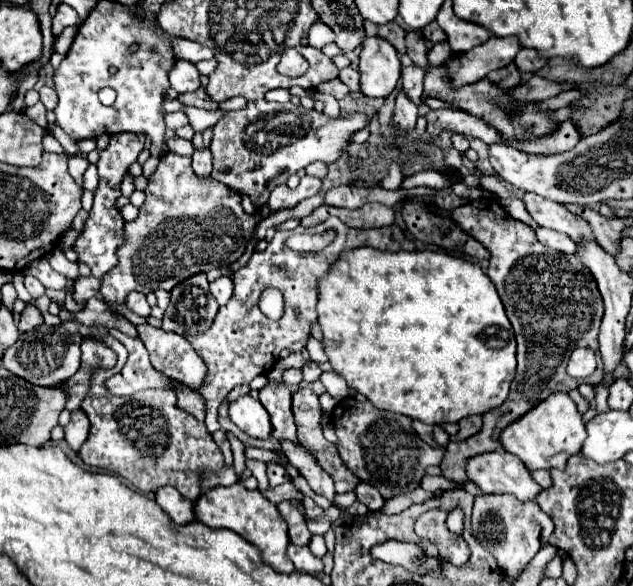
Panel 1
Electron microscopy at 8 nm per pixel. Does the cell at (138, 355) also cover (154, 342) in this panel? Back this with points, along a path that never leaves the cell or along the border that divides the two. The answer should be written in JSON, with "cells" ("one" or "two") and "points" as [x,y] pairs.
{"cells":"two","points":[[138,338],[145,345],[145,349],[149,351],[151,365],[157,371],[163,373],[163,375],[174,380]]}

